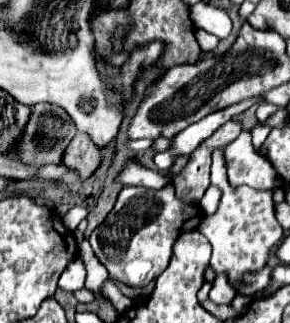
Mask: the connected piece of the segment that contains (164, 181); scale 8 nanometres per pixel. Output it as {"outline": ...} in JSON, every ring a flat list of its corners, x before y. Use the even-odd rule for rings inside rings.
{"outline":[[136,157,128,160,126,166,118,173,117,181,125,186,147,187,147,189,163,189,171,183,171,177,165,173,157,173,141,167]]}

